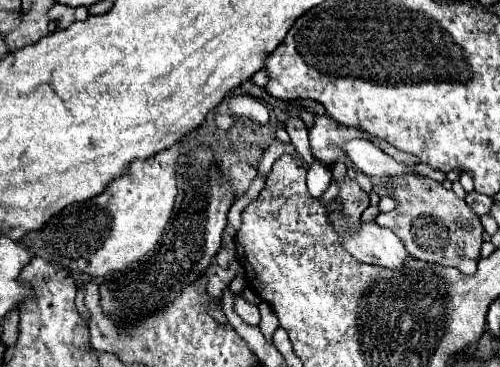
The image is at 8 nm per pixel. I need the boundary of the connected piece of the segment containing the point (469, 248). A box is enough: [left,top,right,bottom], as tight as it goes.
[376,176,484,274]

